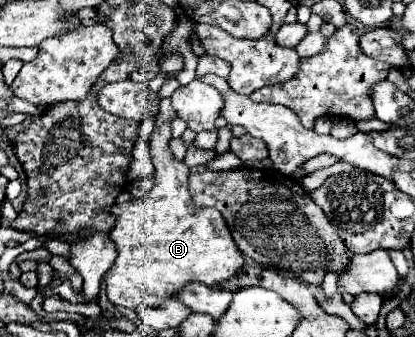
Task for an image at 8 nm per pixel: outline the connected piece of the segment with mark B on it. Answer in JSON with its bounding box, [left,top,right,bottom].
[106,99,244,309]

